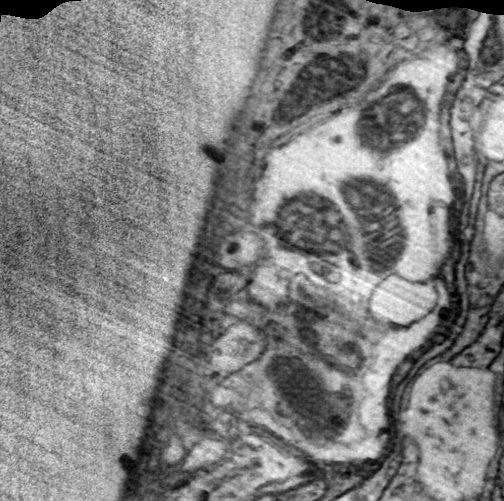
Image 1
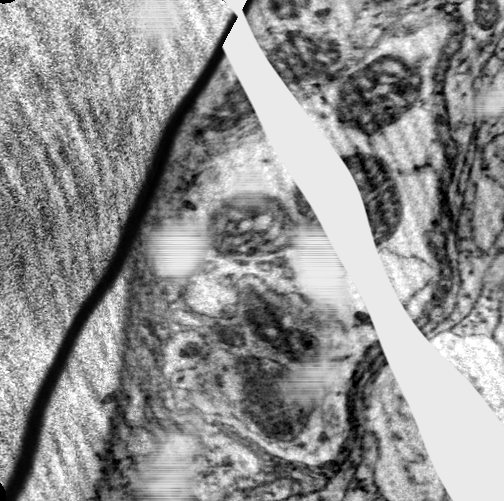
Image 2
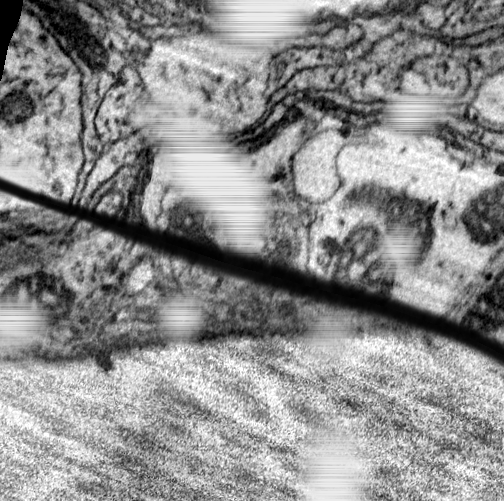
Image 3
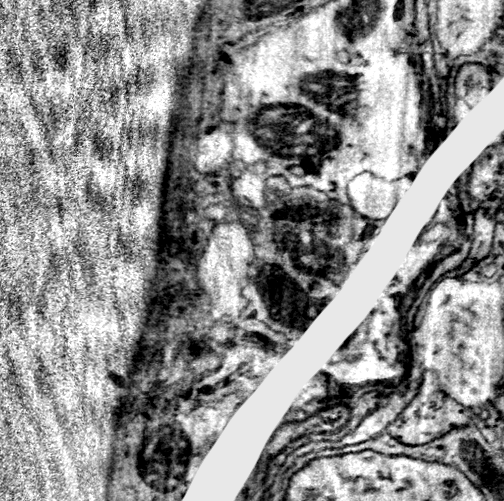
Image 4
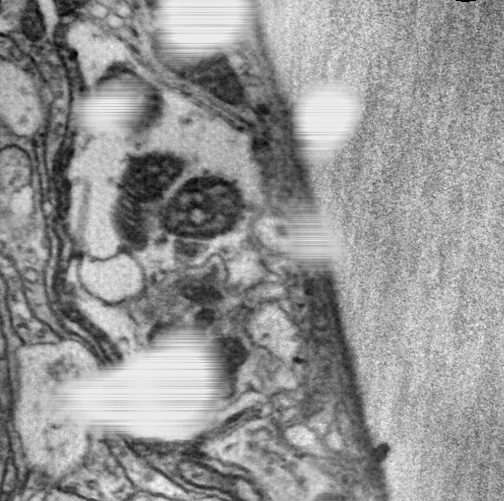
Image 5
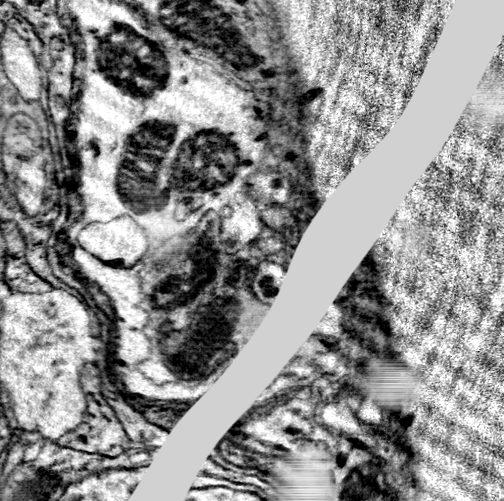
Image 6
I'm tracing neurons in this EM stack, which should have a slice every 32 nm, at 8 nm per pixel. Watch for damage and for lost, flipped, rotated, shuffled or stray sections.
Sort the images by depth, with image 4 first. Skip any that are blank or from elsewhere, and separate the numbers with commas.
4, 3, 5, 1, 6, 2

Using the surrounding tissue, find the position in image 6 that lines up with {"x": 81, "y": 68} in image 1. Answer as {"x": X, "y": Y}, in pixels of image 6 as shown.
{"x": 432, "y": 8}

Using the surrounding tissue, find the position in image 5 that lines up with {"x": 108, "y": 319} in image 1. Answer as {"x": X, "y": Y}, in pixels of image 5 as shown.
{"x": 405, "y": 308}

